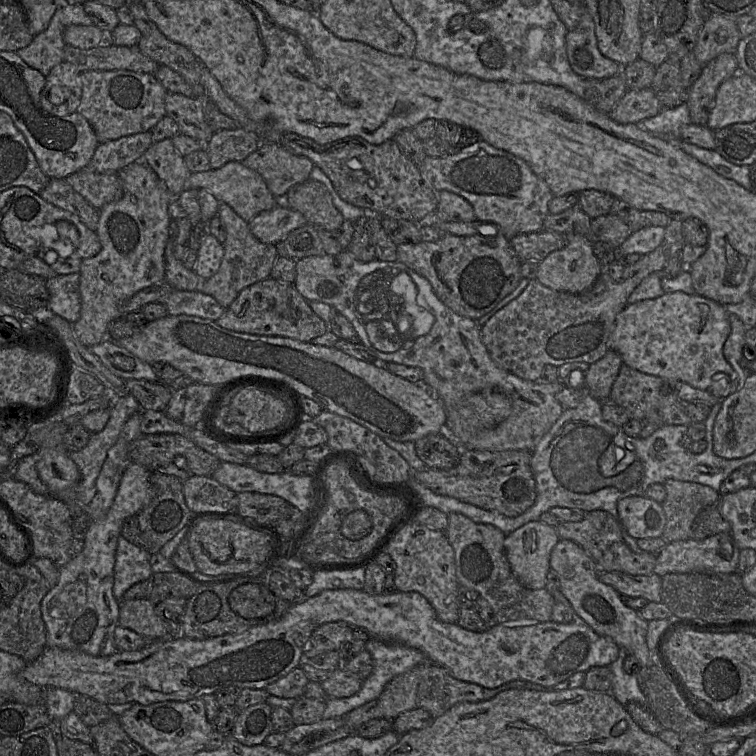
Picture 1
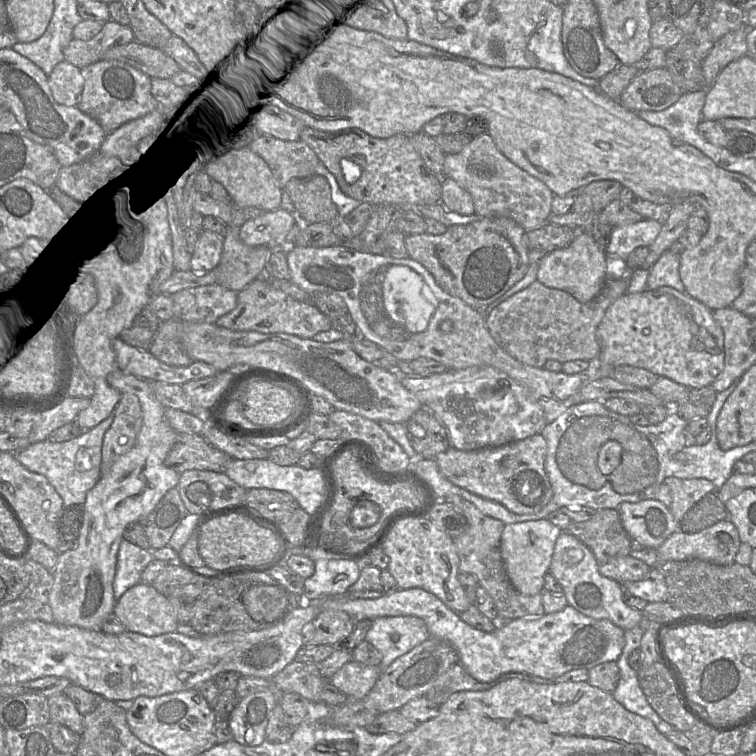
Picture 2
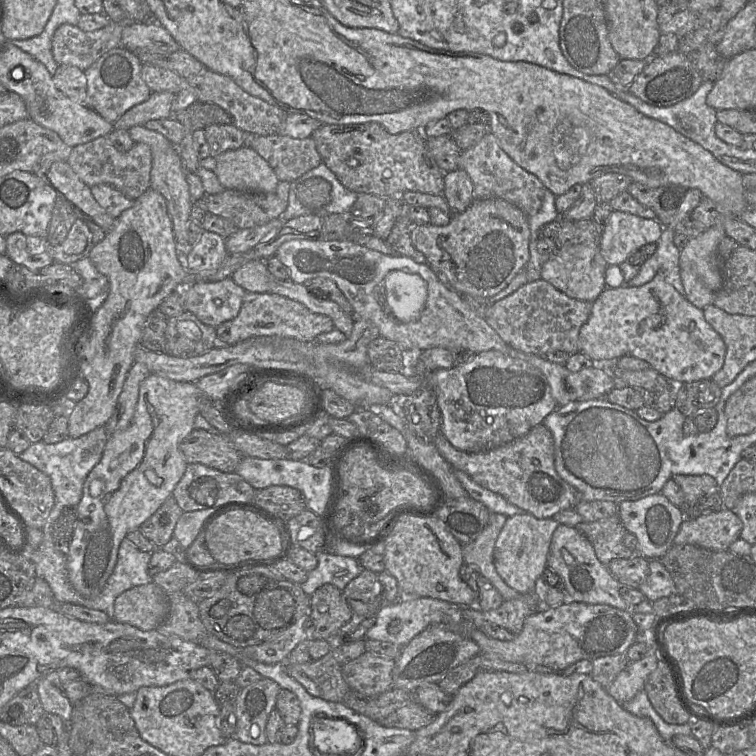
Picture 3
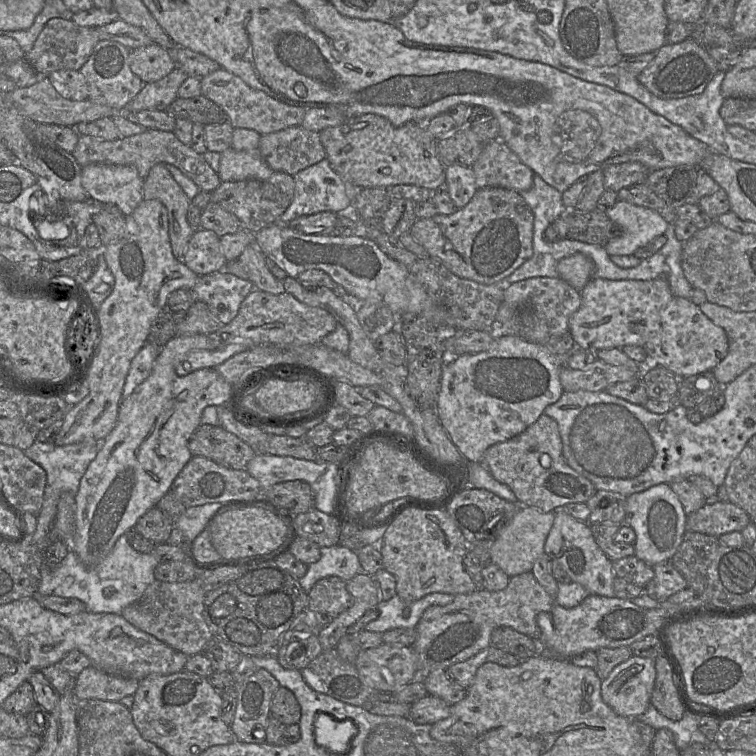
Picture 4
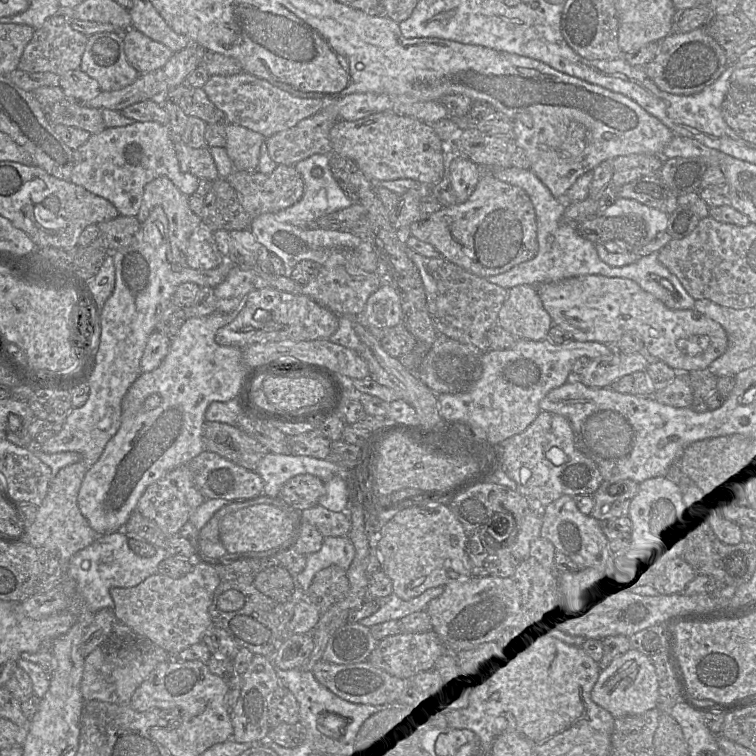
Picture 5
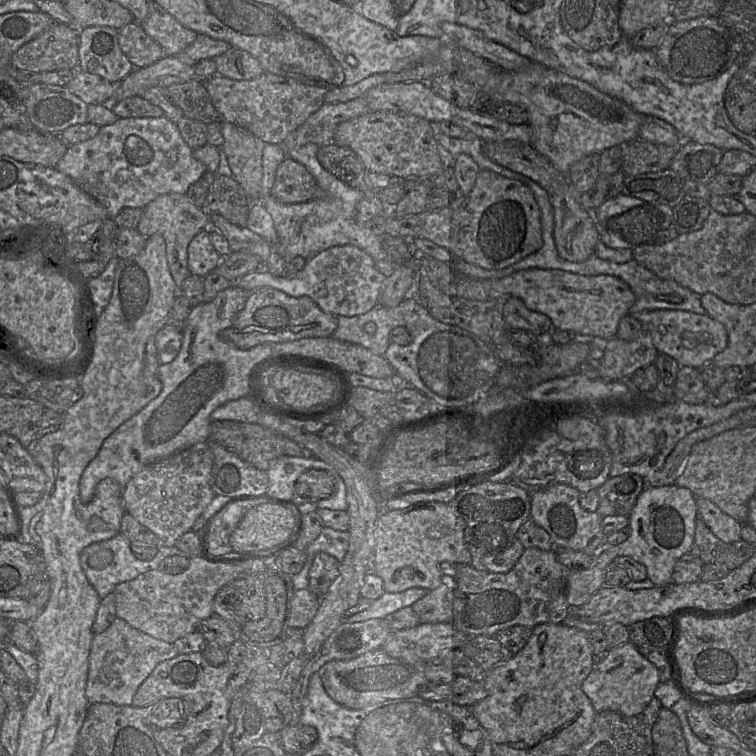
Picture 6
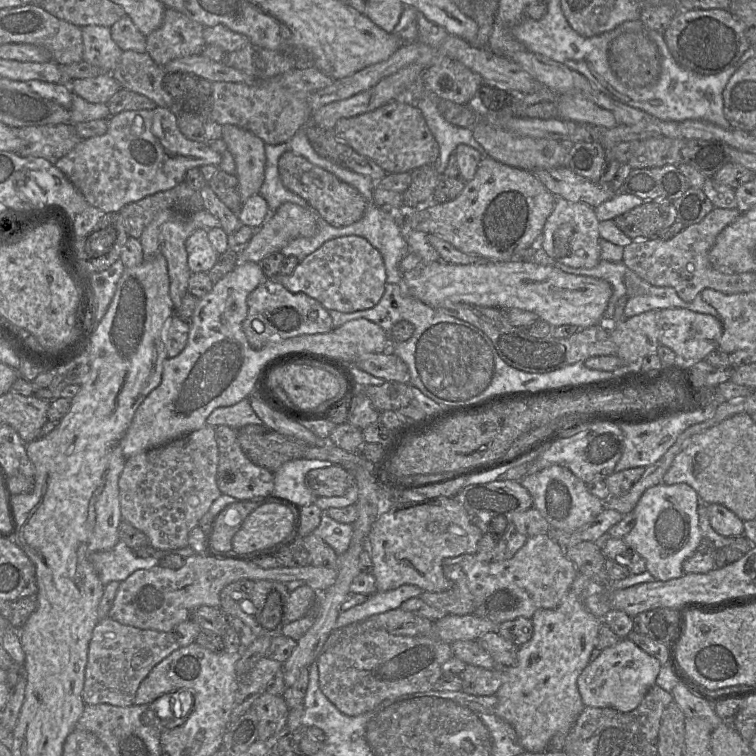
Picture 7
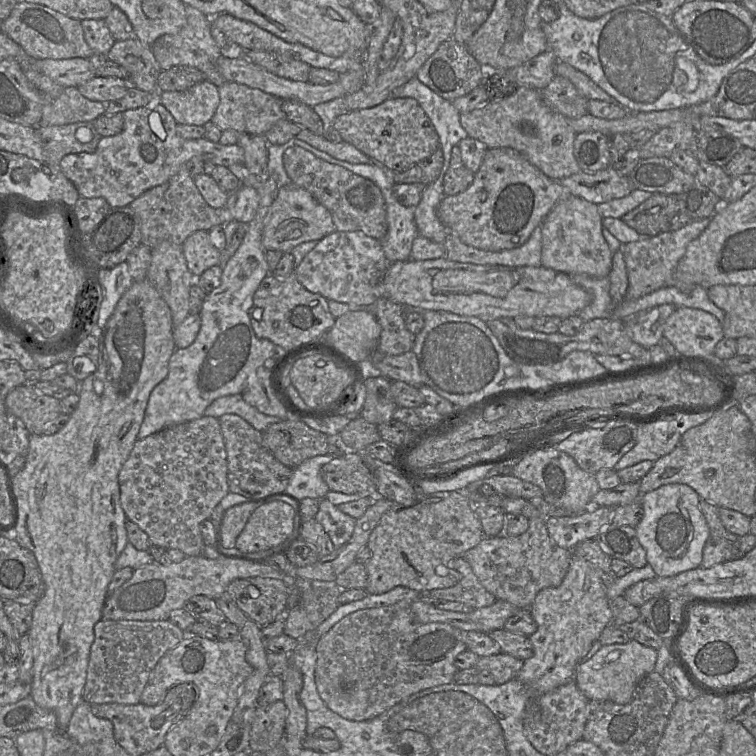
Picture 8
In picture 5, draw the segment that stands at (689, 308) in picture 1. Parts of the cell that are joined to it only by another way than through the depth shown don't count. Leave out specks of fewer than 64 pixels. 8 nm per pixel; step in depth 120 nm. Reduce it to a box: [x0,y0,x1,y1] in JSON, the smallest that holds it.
[530,275,727,373]

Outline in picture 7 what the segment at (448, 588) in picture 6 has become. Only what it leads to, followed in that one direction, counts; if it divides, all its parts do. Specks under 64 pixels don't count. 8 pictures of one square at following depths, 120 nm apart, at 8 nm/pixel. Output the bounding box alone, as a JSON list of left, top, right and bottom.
[420,564,475,616]

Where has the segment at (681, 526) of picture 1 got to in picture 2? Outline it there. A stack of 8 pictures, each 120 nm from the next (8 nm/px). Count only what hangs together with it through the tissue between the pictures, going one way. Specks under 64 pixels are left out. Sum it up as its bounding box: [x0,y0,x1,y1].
[664,477,715,522]

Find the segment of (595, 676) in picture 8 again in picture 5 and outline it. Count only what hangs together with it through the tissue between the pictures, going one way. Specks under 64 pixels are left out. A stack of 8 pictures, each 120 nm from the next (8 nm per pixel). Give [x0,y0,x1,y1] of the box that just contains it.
[591,648,659,718]

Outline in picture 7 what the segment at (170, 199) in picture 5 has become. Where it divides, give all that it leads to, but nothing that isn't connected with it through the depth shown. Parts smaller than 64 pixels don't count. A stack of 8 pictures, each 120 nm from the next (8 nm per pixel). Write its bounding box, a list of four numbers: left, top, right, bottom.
[139,209,221,308]

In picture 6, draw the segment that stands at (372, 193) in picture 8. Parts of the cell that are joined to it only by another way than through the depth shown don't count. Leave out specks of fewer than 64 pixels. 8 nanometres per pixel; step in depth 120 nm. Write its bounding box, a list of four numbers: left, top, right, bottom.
[272,156,323,204]

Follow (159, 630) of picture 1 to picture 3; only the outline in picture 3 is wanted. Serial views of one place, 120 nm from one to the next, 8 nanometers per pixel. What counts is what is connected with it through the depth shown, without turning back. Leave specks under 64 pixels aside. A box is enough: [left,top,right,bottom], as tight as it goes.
[114,581,169,631]

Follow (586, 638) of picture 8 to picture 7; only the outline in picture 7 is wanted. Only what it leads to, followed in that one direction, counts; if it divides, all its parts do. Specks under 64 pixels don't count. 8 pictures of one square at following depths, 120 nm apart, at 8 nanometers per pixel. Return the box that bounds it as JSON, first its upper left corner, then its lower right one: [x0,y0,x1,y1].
[495,588,603,752]

